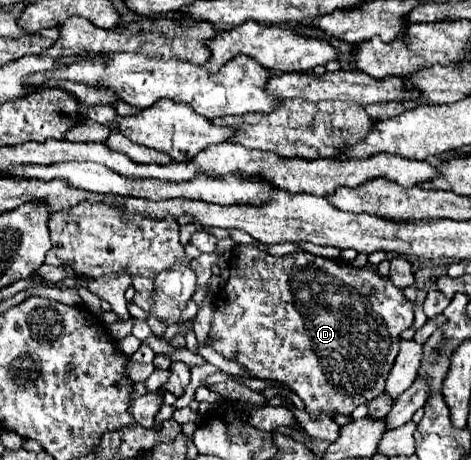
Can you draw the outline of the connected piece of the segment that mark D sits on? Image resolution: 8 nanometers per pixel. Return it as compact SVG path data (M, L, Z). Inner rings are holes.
M237 244L236 258L230 258L230 278L228 282L214 294L212 304L214 304L214 318L210 324L210 334L206 344L210 348L214 348L218 354L222 354L226 360L238 362L242 364L242 368L248 372L248 376L252 378L268 378L268 380L278 380L284 382L286 386L290 386L306 404L306 412L312 416L318 414L326 414L330 418L342 414L342 416L350 416L352 410L360 404L366 404L370 400L374 400L376 396L380 396L384 392L384 384L386 378L394 366L394 360L398 356L398 342L400 342L400 334L412 326L414 322L414 312L412 312L412 304L404 298L402 290L396 288L390 278L382 278L378 274L378 270L356 270L350 264L338 264L334 260L328 258L320 258L320 256L312 256L308 252L296 252L296 254L288 254L288 256L270 256L266 252L259 250L253 245Z

